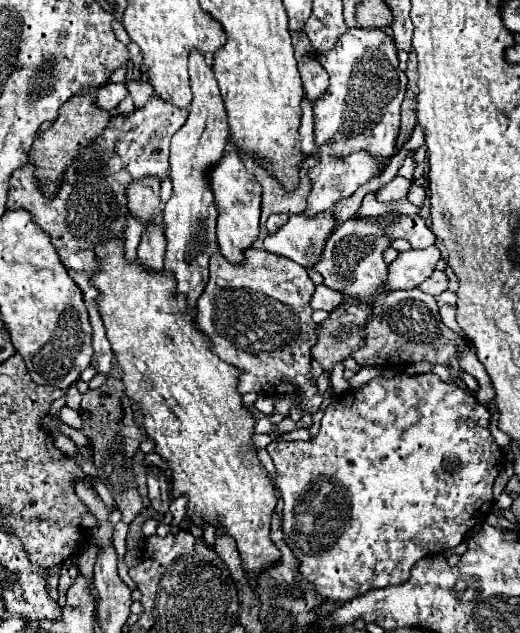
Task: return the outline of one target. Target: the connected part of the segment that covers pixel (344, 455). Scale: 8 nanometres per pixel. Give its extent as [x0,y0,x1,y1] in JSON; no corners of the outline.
[266,373,504,603]

